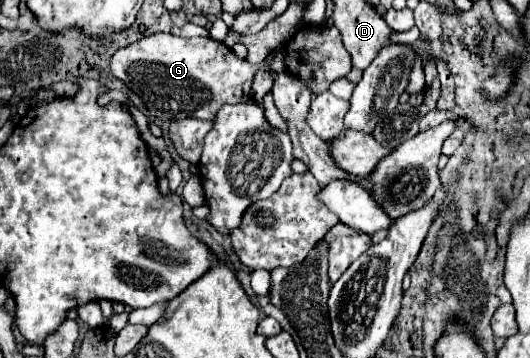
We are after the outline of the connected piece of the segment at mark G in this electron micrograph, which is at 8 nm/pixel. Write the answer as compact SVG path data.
M172 33L146 35L130 47L118 49L110 59L110 71L124 81L146 105L152 117L160 121L196 117L214 119L224 103L250 101L254 73L266 63L252 67L234 55L230 47L210 37L176 37Z

